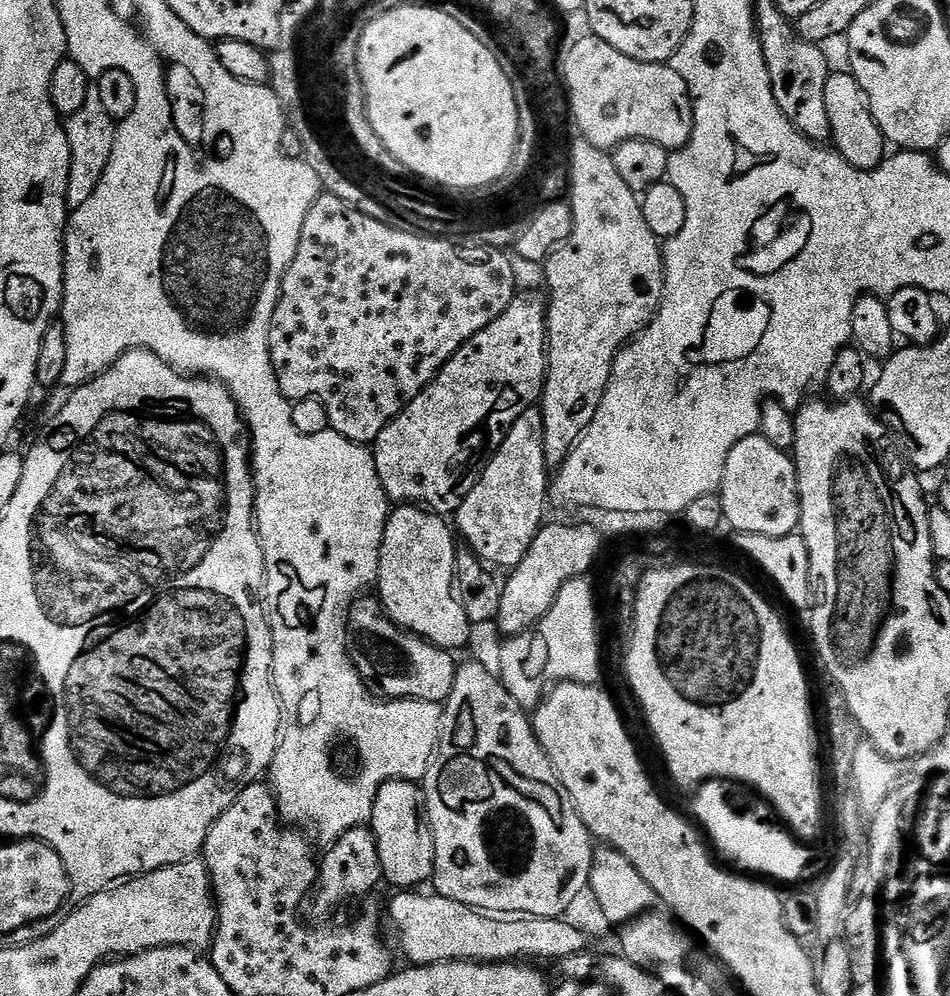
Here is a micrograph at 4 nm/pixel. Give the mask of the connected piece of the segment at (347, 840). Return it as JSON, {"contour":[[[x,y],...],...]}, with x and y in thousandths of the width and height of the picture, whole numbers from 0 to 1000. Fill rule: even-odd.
{"contour":[[[380,829],[364,833],[360,841],[344,848],[345,855],[335,867],[335,891],[331,896],[333,909],[328,916],[333,920],[341,920],[353,914],[357,908],[366,908],[369,904],[379,904],[391,898],[392,894],[404,884],[402,865],[399,864],[399,853],[396,839],[391,830]]]}

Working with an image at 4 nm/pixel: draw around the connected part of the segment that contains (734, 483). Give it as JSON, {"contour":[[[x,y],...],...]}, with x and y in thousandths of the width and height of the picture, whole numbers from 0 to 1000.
{"contour":[[[802,437],[781,440],[781,444],[768,452],[756,497],[765,529],[776,530],[776,535],[823,540],[841,531],[842,493],[838,483],[838,463]]]}

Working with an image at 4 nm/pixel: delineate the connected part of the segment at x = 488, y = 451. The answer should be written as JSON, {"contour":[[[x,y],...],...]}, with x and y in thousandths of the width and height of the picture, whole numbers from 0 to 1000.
{"contour":[[[552,291],[544,292],[543,298],[537,303],[537,307],[533,307],[533,311],[528,311],[528,315],[524,319],[520,319],[520,323],[516,323],[516,327],[503,331],[503,335],[499,335],[499,339],[492,341],[492,343],[472,360],[469,367],[463,369],[462,376],[442,393],[440,400],[433,402],[429,407],[404,429],[402,436],[398,436],[392,459],[396,465],[396,471],[398,472],[398,480],[402,484],[404,495],[408,498],[409,503],[416,504],[418,507],[436,506],[445,508],[460,516],[480,515],[486,508],[491,496],[495,496],[495,492],[499,492],[505,475],[508,474],[509,469],[514,467],[516,459],[524,452],[524,448],[528,448],[528,444],[533,440],[537,428],[555,410],[561,409],[561,407],[567,403],[573,393],[573,380],[576,377],[577,307],[574,298],[569,296],[569,294],[567,297],[564,293],[552,293]]]}

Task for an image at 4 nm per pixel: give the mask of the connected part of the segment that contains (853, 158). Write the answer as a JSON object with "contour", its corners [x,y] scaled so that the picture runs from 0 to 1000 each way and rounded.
{"contour":[[[896,72],[873,75],[869,82],[869,114],[876,128],[875,144],[879,152],[884,154],[884,158],[895,163],[895,167],[915,173],[933,160],[933,142],[928,131],[914,109],[914,97],[909,95]]]}

